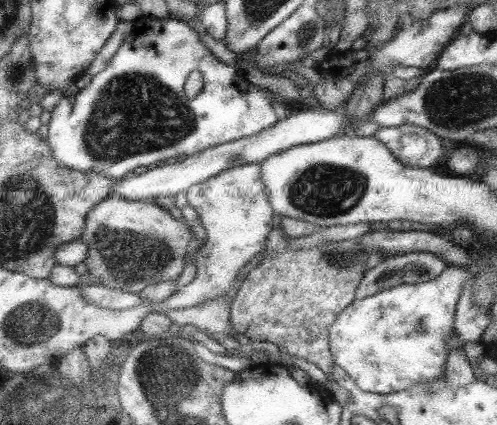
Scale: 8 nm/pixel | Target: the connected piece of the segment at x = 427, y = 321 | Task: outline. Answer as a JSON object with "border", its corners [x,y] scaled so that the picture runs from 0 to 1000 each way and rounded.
{"border":[[[907,624],[873,656],[839,668],[801,668],[746,696],[710,704],[660,772],[660,821],[670,856],[686,866],[718,913],[755,927],[809,920],[893,882],[895,842],[903,831],[899,793],[911,779],[915,715],[928,696],[932,668],[954,642],[950,631]]]}

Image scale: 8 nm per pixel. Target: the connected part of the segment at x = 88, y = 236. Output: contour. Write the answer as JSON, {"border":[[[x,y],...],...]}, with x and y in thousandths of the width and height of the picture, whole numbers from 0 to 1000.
{"border":[[[217,464],[203,471],[191,485],[183,487],[183,494],[171,506],[171,522],[163,551],[159,551],[159,562],[175,576],[175,595],[171,598],[167,621],[175,638],[187,649],[193,649],[203,671],[215,678],[239,680],[252,687],[280,687],[286,678],[296,671],[312,668],[324,661],[348,661],[366,640],[370,609],[368,605],[378,602],[386,614],[386,598],[390,598],[392,586],[400,586],[408,574],[408,565],[396,565],[390,551],[384,546],[382,536],[372,529],[370,515],[354,518],[332,494],[332,489],[316,482],[314,478],[302,478],[300,473],[268,473],[268,471],[245,471],[243,466]]]}

